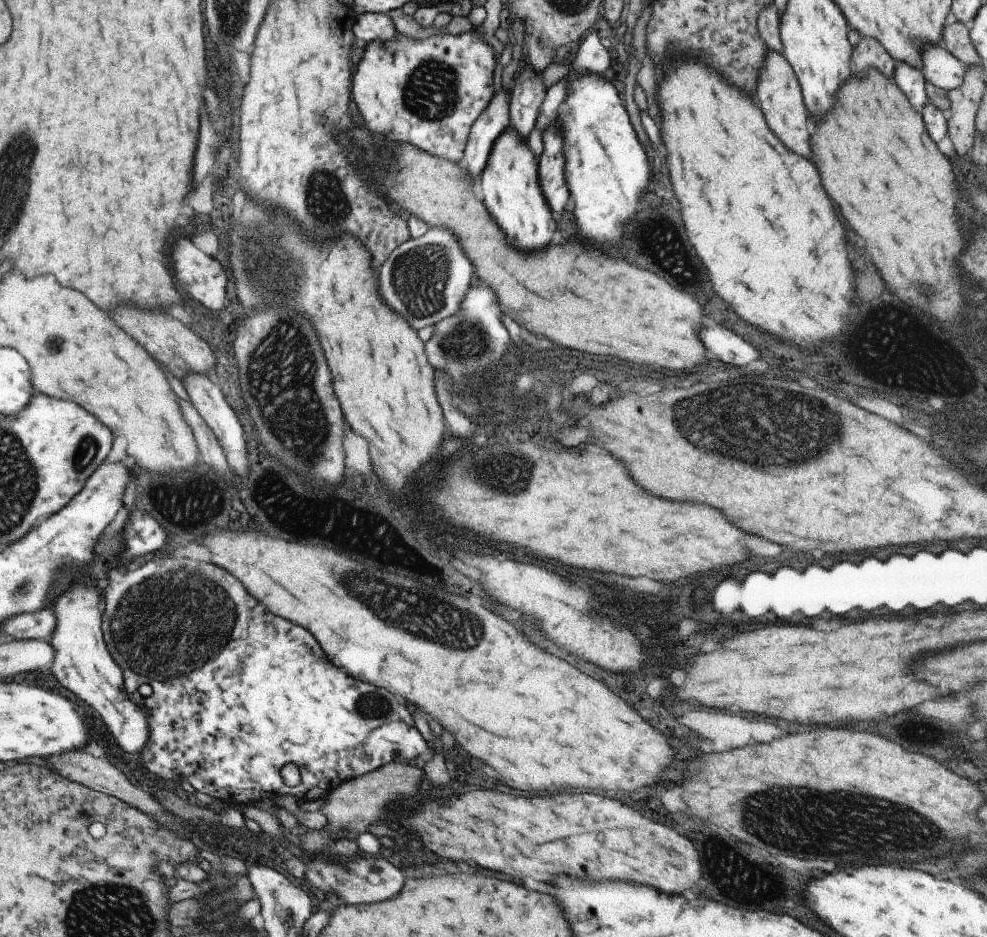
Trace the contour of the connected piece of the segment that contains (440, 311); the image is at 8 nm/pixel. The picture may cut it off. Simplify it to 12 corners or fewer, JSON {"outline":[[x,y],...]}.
{"outline":[[447,226],[391,250],[377,294],[419,330],[459,312],[473,266]]}

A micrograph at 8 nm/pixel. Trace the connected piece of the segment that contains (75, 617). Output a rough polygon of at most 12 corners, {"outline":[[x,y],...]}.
{"outline":[[91,580],[55,596],[51,672],[125,754],[149,726],[123,692]]}

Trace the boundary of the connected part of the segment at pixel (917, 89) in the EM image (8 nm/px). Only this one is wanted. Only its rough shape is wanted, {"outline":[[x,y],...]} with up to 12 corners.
{"outline":[[895,61],[890,78],[920,113],[927,101],[922,72]]}

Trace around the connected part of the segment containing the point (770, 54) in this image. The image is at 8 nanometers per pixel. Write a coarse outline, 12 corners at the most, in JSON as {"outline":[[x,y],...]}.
{"outline":[[767,48],[757,70],[761,114],[777,140],[811,158],[796,76]]}

